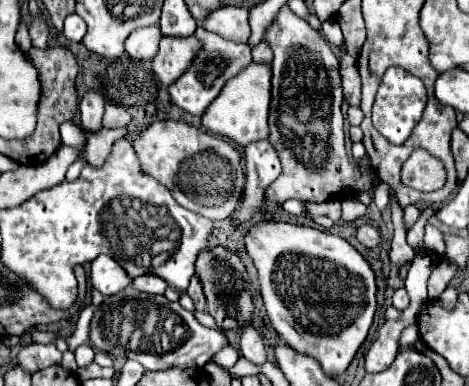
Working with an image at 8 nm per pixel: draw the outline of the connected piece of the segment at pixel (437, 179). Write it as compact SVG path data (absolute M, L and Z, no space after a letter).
M417 149L415 157L403 169L403 181L422 192L435 191L445 183L445 169L435 157Z

